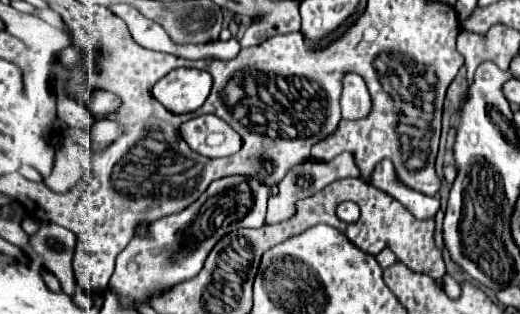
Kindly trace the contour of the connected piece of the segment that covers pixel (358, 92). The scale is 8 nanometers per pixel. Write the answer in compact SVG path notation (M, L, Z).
M345 74L341 92L341 114L355 114L355 118L365 118L371 110L371 98L361 76Z

